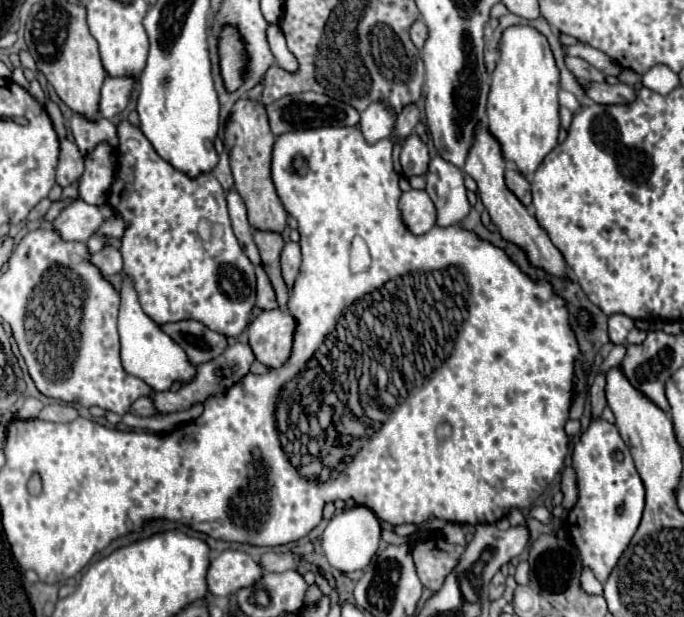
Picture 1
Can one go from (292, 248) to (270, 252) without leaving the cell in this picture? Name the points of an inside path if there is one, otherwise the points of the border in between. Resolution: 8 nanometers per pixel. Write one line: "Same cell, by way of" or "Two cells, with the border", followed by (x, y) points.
Two cells, with the border (286, 241), (286, 245), (283, 247), (280, 256), (280, 264), (282, 267), (283, 279), (285, 280), (287, 289), (290, 292)

